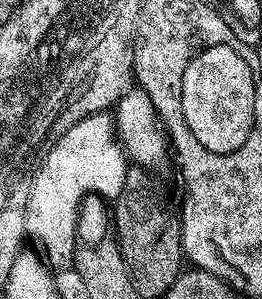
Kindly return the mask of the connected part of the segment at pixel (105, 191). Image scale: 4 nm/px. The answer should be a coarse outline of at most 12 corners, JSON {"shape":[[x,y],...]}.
{"shape":[[111,112],[47,146],[25,234],[56,271],[76,260],[76,213],[117,197],[130,164]]}

